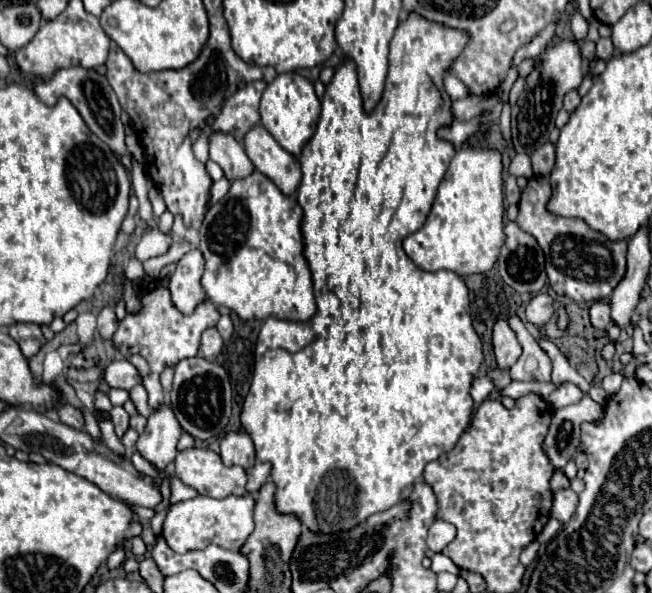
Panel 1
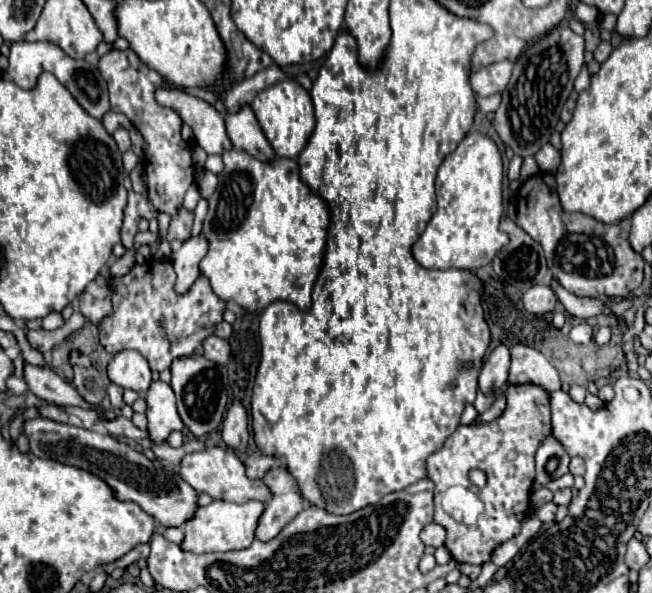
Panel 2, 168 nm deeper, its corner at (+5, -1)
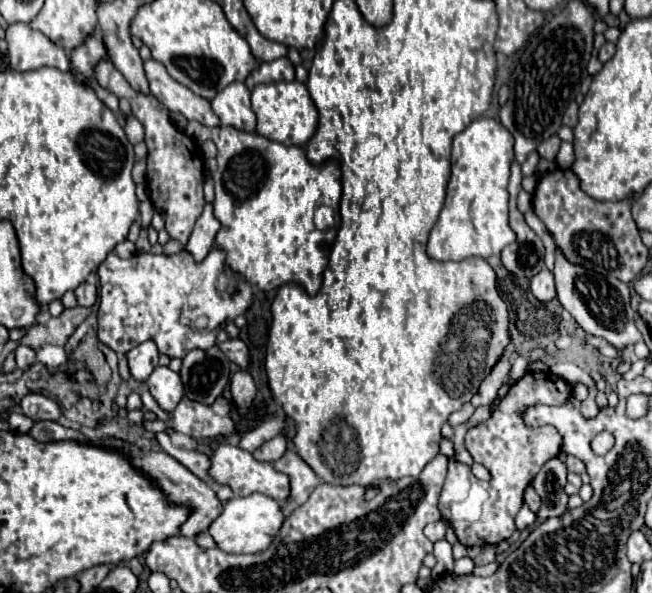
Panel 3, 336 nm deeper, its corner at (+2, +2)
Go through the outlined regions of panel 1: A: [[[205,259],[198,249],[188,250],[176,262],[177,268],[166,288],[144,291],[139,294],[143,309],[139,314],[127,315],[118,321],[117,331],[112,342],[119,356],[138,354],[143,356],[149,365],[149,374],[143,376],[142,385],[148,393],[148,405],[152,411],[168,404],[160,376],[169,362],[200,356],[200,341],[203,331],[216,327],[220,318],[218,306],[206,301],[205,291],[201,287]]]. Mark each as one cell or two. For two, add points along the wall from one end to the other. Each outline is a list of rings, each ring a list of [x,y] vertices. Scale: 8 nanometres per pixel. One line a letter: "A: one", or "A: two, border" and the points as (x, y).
A: two, border (168, 287), (170, 300), (185, 314), (191, 313), (205, 301)

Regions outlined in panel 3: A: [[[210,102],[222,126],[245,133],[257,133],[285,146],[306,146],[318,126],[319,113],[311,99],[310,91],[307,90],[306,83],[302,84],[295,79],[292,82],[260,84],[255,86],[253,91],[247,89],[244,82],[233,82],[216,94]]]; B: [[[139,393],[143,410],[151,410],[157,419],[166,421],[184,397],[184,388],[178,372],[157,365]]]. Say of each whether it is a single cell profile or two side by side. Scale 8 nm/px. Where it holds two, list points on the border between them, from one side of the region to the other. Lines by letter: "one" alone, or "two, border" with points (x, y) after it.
A: two, border (251, 91), (250, 103), (256, 117), (256, 132)
B: two, border (144, 388), (156, 403), (169, 413)

